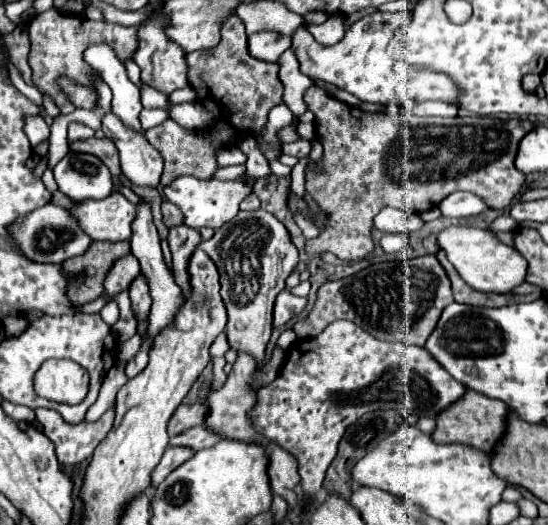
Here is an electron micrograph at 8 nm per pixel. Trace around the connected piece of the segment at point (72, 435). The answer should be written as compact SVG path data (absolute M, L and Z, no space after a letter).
M35 409L37 421L45 427L43 433L55 443L57 459L61 465L75 465L93 455L95 447L105 439L113 425L113 409L109 409L97 423L69 425L57 411Z

